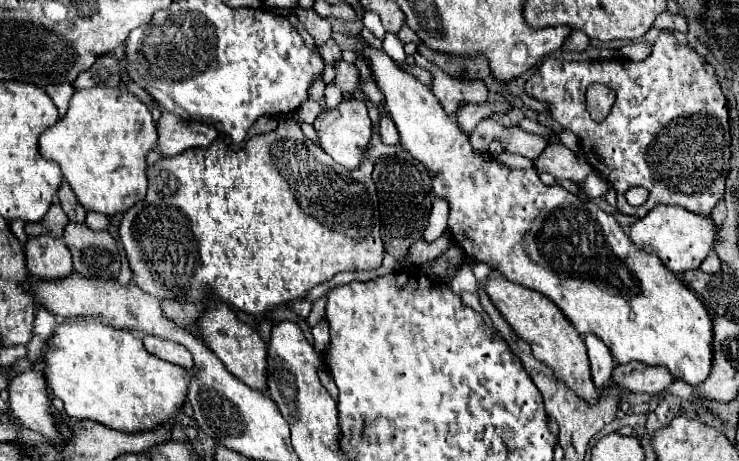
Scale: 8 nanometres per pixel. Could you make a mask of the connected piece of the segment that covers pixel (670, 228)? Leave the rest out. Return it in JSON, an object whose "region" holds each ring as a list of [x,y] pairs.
{"region":[[[660,204],[652,208],[644,218],[640,218],[636,224],[632,224],[628,230],[628,236],[638,248],[660,256],[666,268],[682,274],[682,272],[700,268],[708,252],[720,242],[720,228],[714,224],[710,216],[694,214],[682,206]]]}

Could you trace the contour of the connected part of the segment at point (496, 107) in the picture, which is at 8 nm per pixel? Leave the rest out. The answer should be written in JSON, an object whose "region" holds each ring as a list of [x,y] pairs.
{"region":[[[500,100],[500,102],[482,102],[482,104],[468,104],[464,108],[458,110],[458,126],[470,134],[472,128],[484,120],[484,118],[490,118],[494,114],[506,114],[512,110],[512,104],[506,102],[506,100]]]}

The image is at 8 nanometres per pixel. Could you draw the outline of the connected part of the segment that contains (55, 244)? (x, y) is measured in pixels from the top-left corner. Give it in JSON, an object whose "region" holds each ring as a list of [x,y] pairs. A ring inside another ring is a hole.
{"region":[[[34,236],[24,244],[26,268],[36,278],[64,278],[72,272],[72,256],[62,238]]]}

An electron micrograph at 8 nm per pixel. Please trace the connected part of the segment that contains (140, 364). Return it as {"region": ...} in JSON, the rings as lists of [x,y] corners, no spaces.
{"region":[[[92,320],[60,322],[46,344],[44,362],[46,384],[52,394],[64,402],[64,412],[70,418],[94,420],[122,432],[152,430],[160,424],[160,420],[172,418],[182,408],[188,392],[188,380],[192,378],[192,370],[184,372],[174,364],[166,364],[164,360],[146,352],[142,340],[136,338],[132,332],[108,328],[108,324],[96,324]]]}

